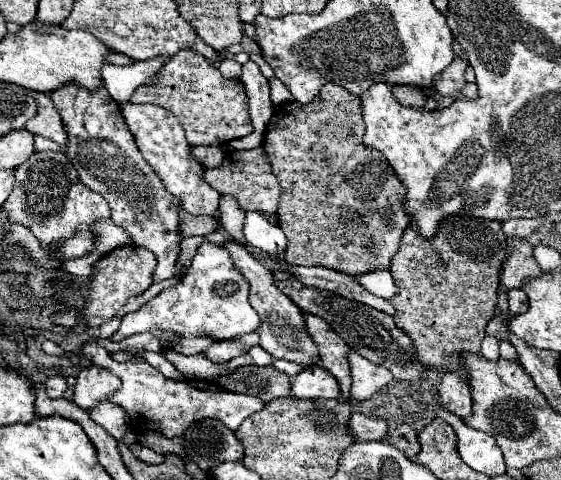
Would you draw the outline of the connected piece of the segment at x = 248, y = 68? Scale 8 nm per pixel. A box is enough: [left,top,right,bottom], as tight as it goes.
[227,61,273,151]

